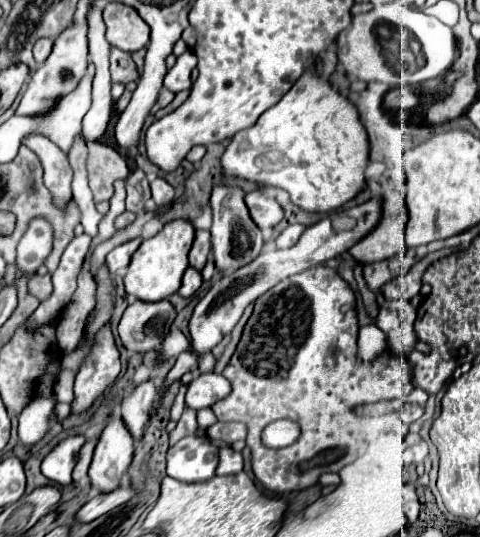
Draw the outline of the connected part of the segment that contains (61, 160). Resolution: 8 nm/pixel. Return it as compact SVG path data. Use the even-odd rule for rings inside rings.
M41 135L27 137L23 143L29 149L33 149L41 159L47 181L45 185L53 193L57 205L63 207L71 199L71 177L73 177L73 169L67 161L67 155L63 155L61 149L57 149L49 139Z

